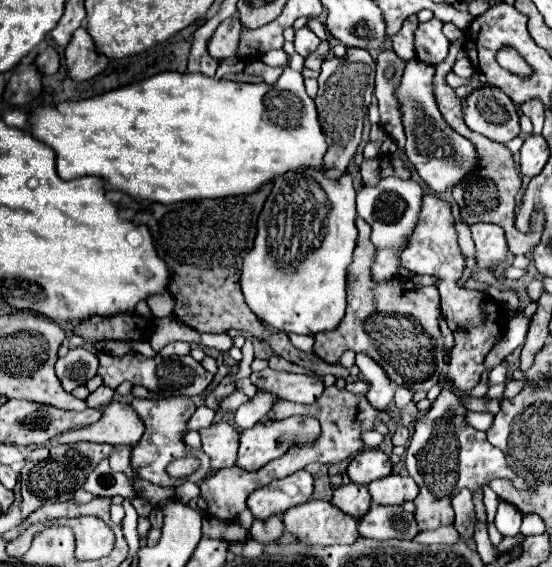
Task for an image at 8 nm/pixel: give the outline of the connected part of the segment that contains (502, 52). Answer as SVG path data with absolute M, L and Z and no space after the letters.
M500 48L496 54L496 60L502 68L518 74L518 76L530 76L532 68L522 62L522 56L514 48Z

